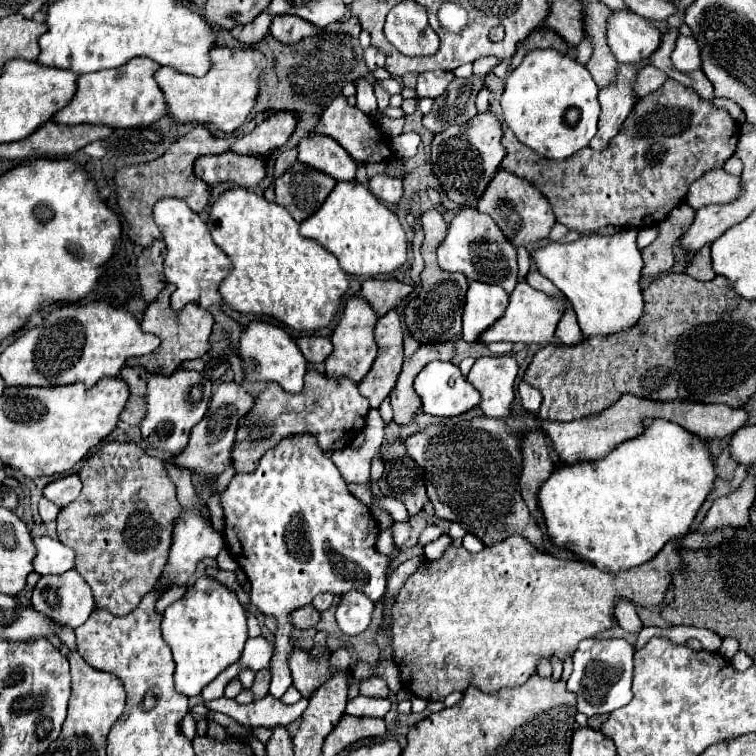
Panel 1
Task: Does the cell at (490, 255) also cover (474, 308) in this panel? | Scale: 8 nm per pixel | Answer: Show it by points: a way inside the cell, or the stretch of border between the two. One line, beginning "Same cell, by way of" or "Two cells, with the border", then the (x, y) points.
Two cells, with the border (470, 283), (477, 281), (497, 284), (497, 286), (504, 288), (505, 292), (510, 295)

